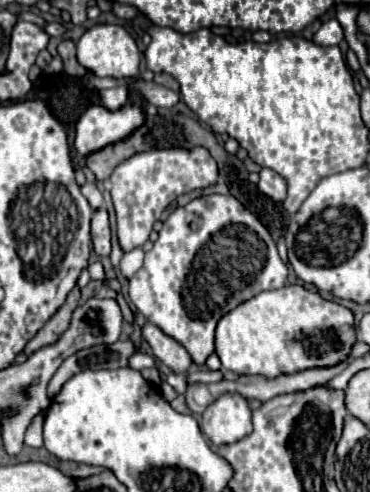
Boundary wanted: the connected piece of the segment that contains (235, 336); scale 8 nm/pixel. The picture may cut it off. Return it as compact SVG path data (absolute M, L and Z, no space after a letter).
M302 285L262 291L228 311L216 325L216 355L224 369L240 375L276 377L298 369L336 365L354 341L354 315L344 305L326 301Z

